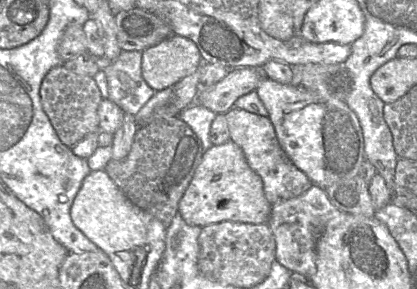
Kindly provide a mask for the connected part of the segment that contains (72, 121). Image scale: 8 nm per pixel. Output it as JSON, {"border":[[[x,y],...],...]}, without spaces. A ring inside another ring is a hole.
{"border":[[[63,65],[56,66],[42,80],[40,99],[44,112],[64,145],[72,148],[87,134],[100,131],[98,107],[103,98],[93,77],[73,73]]]}

